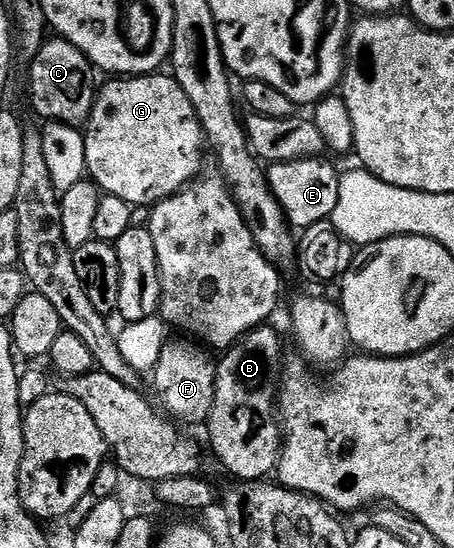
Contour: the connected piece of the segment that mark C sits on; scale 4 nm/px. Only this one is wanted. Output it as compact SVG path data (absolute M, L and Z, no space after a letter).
M58 37L46 40L39 51L39 55L37 55L31 65L28 66L27 73L29 73L31 105L39 116L45 118L43 120L74 127L84 126L85 122L89 120L90 113L93 110L97 85L93 83L95 73L92 65L77 47L69 41Z

